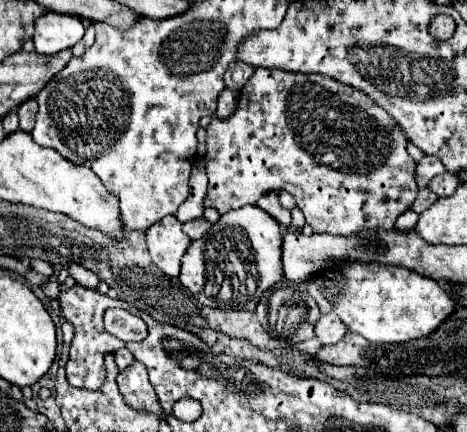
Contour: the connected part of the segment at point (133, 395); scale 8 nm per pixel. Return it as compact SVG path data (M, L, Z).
M135 361L127 369L123 369L117 375L117 383L129 407L135 407L139 411L155 411L157 415L163 413L163 409L159 407L157 395L153 391L153 385L149 383L147 367L143 363Z

